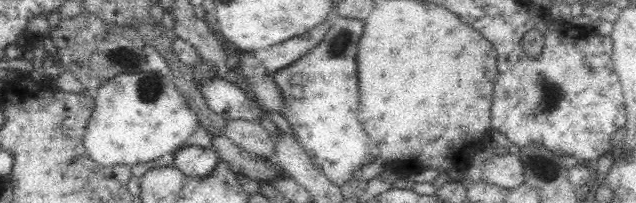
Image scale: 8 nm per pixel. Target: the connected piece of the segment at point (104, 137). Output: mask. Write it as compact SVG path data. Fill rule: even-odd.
M148 69L144 71L149 71L149 73L143 73L143 71L141 71L141 73L120 73L119 75L108 79L101 85L101 87L98 87L96 92L94 92L94 108L88 119L86 132L83 138L83 145L87 150L88 156L101 167L109 167L111 165L129 165L133 167L134 165L139 165L139 163L155 161L156 159L163 157L163 155L176 151L184 141L189 139L190 135L193 135L195 129L200 125L196 112L189 107L184 95L178 90L178 87L175 85L171 76L164 76Z

